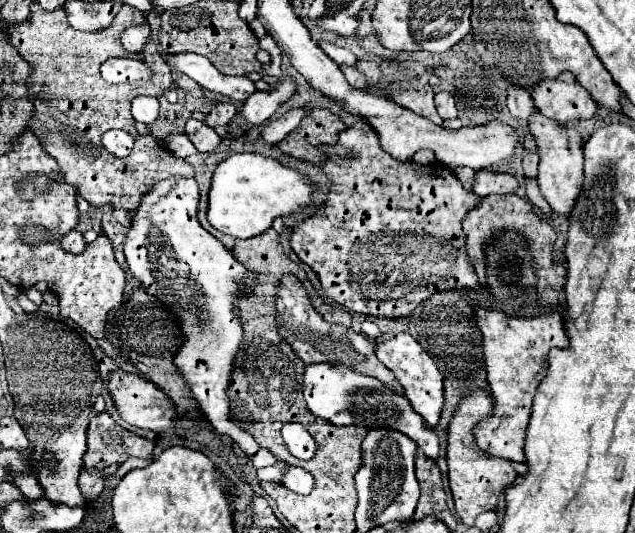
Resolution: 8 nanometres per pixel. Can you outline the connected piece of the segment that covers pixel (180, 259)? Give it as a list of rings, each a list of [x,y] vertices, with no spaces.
[[[172,177],[172,179],[160,181],[142,199],[140,209],[132,217],[132,227],[124,241],[124,255],[132,275],[142,283],[142,289],[148,291],[148,295],[156,297],[162,305],[166,305],[172,315],[176,315],[178,327],[182,331],[182,345],[174,355],[174,363],[178,367],[178,373],[184,377],[188,389],[192,391],[194,399],[202,407],[204,415],[210,419],[210,423],[216,427],[218,433],[230,435],[234,443],[240,445],[250,455],[254,467],[266,467],[276,461],[274,455],[268,449],[262,449],[260,445],[256,445],[254,437],[246,433],[234,419],[230,419],[230,401],[226,395],[226,389],[230,385],[232,371],[234,371],[234,359],[242,347],[242,337],[244,337],[240,317],[234,313],[234,309],[238,301],[258,285],[258,273],[248,271],[222,241],[218,241],[200,225],[196,217],[198,203],[200,203],[200,193],[192,177],[190,179]]]

